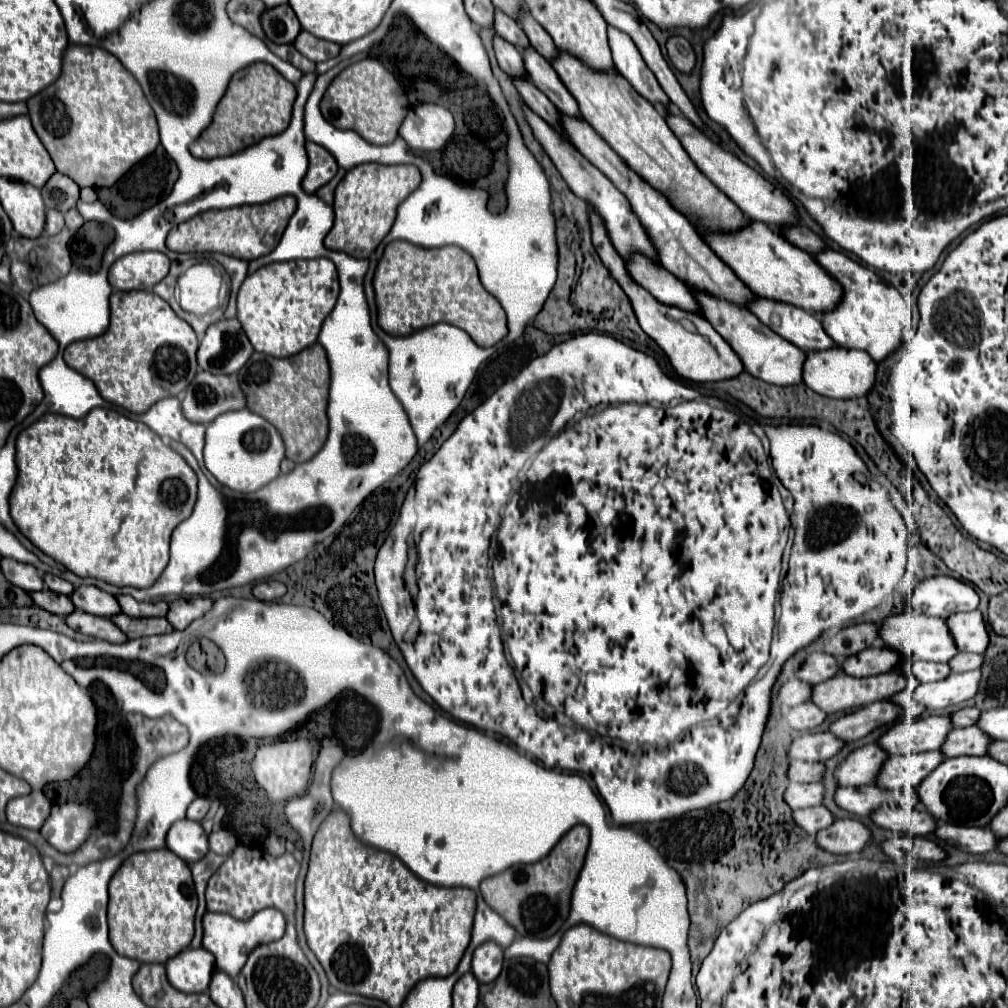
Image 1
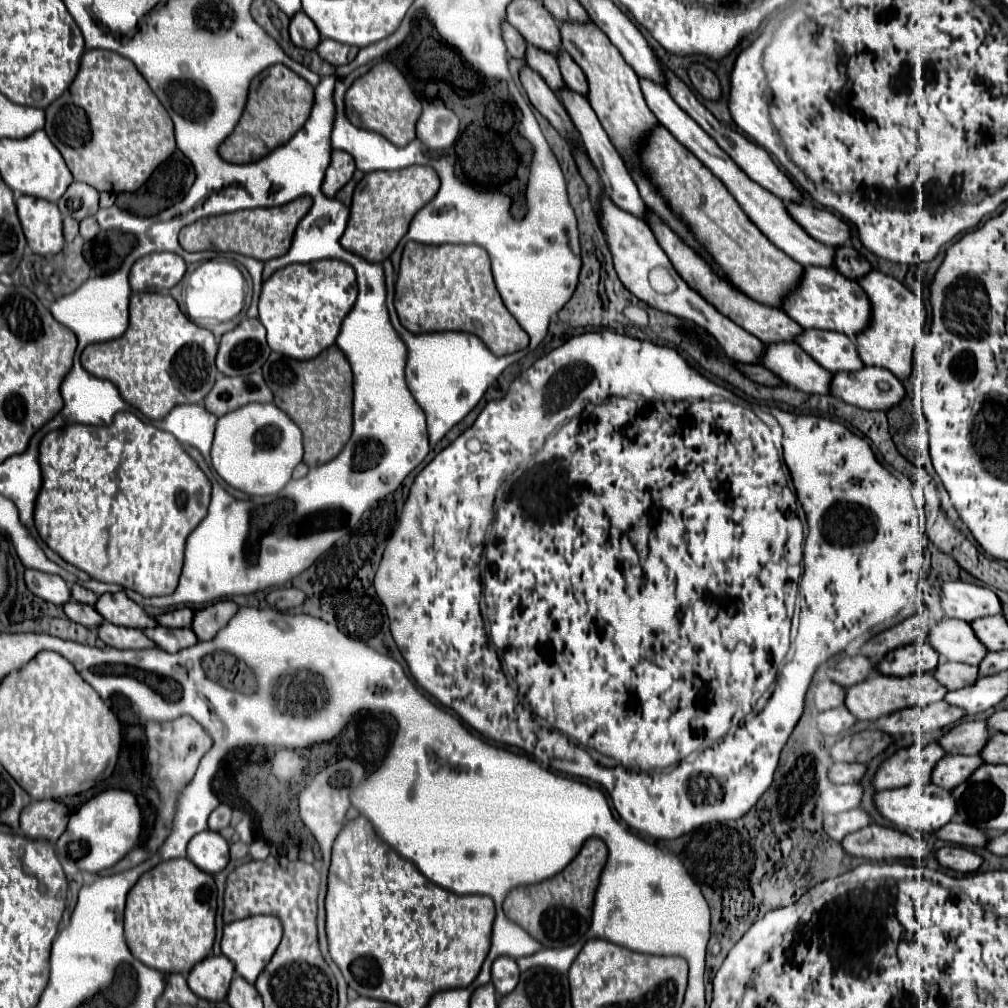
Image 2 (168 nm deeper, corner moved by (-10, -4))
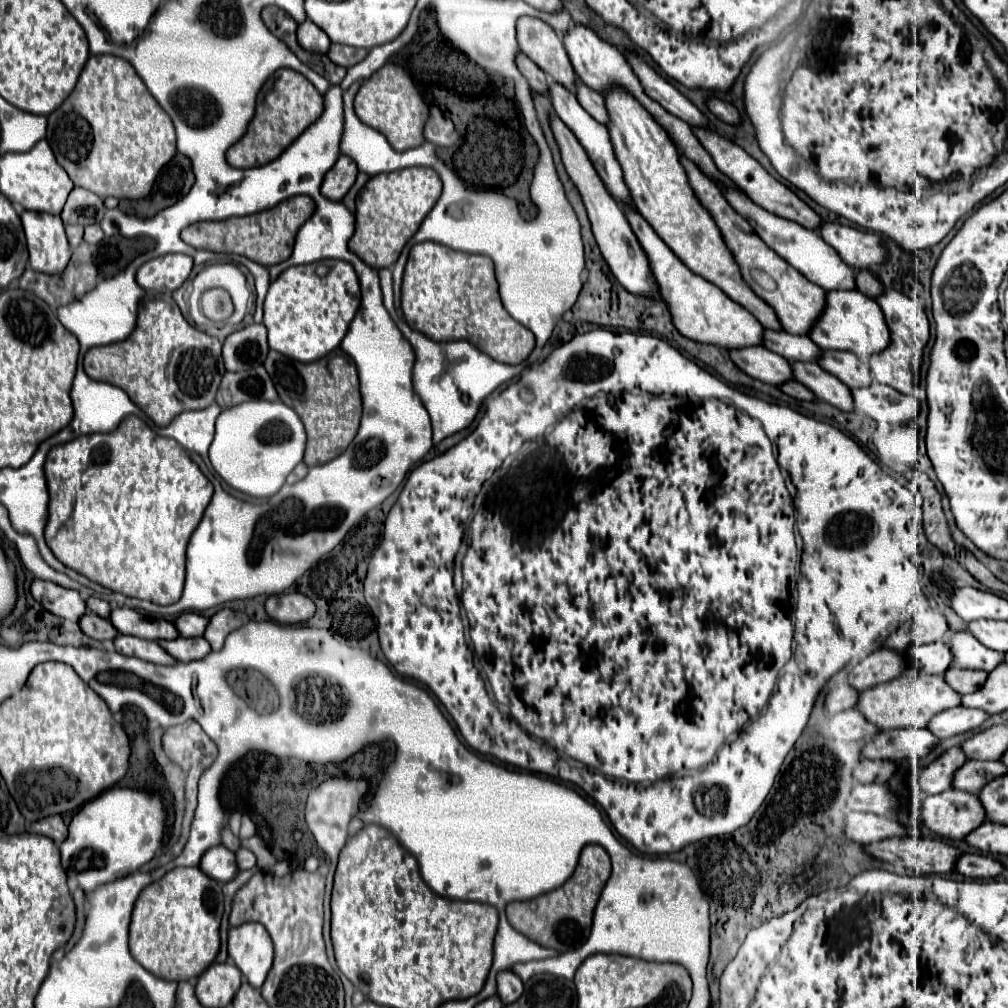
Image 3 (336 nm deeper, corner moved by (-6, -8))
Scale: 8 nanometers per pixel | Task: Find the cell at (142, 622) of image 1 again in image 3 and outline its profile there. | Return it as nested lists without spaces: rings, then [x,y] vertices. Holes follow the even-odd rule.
[[[177,636],[173,640],[157,640],[157,644],[161,648],[165,648],[165,652],[169,652],[179,662],[199,660],[199,658],[205,658],[211,652],[211,648],[209,648],[205,638],[183,638],[183,636]]]

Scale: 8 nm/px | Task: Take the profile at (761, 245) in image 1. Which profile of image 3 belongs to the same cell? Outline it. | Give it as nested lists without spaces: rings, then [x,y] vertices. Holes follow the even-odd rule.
[[[829,290],[825,294],[825,308],[809,330],[809,338],[823,350],[849,350],[861,360],[867,360],[871,354],[889,346],[889,328],[873,298],[857,290]]]

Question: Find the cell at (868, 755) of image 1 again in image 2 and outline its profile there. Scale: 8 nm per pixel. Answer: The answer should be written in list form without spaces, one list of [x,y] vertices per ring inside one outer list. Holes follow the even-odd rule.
[[[937,742],[929,744],[929,754],[927,762],[921,756],[921,748],[911,746],[911,748],[901,748],[895,752],[889,760],[883,762],[879,772],[873,778],[875,790],[893,790],[893,788],[903,788],[909,786],[911,782],[923,780],[923,784],[931,782],[931,772],[935,764],[947,754]]]

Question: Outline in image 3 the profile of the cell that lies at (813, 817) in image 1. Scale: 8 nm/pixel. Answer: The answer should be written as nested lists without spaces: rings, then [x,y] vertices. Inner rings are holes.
[[[851,812],[843,818],[843,834],[853,842],[869,844],[891,836],[905,836],[907,830],[893,818]]]

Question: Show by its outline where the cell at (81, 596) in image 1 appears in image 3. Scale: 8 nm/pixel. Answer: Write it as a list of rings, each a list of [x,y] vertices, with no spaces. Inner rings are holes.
[[[127,606],[111,610],[109,620],[121,634],[131,634],[131,636],[147,638],[147,640],[159,640],[159,638],[171,640],[177,636],[177,630],[173,628],[171,622],[167,622],[163,618],[153,620],[153,618],[143,616],[137,610],[131,610]]]

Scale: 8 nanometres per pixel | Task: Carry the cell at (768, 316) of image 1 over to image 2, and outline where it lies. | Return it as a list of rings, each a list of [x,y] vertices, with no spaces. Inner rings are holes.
[[[803,330],[797,344],[829,372],[857,372],[865,364],[857,354],[857,346],[847,336],[837,332]]]

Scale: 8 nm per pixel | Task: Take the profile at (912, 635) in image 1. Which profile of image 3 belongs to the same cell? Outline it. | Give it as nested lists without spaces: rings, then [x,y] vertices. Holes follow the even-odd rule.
[[[969,630],[955,632],[953,638],[947,642],[949,650],[953,652],[951,664],[961,668],[973,668],[973,670],[985,670],[991,672],[1001,662],[1001,652],[993,652],[985,648]]]

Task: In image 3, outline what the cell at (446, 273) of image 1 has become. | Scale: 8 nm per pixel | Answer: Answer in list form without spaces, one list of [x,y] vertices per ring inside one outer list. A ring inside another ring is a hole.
[[[437,242],[415,244],[403,272],[401,310],[405,322],[427,338],[437,342],[467,340],[503,364],[519,364],[535,348],[535,336],[503,308],[493,260],[483,254],[449,250]]]

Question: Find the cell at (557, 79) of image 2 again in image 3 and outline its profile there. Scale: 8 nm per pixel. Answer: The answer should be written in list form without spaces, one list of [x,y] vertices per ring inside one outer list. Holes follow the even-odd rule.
[[[551,82],[551,84],[549,84],[549,98],[551,98],[551,102],[553,102],[553,108],[555,108],[557,116],[571,128],[571,132],[575,132],[577,140],[579,140],[581,146],[587,150],[589,160],[593,160],[593,166],[595,166],[595,170],[599,172],[599,176],[601,176],[603,184],[607,186],[609,194],[611,194],[617,202],[627,202],[627,204],[633,206],[633,200],[631,200],[631,196],[629,196],[629,190],[627,190],[627,186],[625,186],[625,182],[623,182],[621,166],[619,166],[619,162],[617,162],[617,158],[615,158],[615,152],[613,152],[613,148],[611,148],[611,140],[609,140],[607,128],[605,128],[603,124],[599,124],[597,120],[593,120],[593,118],[581,108],[581,104],[577,102],[575,94],[571,94],[571,92],[569,92],[567,88],[563,88],[561,84],[557,84],[557,82]]]

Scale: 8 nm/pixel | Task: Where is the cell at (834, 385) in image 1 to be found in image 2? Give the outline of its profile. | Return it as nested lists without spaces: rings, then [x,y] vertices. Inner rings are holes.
[[[865,366],[859,372],[837,372],[831,394],[865,410],[889,410],[905,398],[905,386],[885,368]]]

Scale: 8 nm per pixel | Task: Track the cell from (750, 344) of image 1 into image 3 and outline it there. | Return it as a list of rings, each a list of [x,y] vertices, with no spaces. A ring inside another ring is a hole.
[[[791,362],[793,376],[799,384],[809,388],[817,400],[823,400],[839,410],[853,410],[851,390],[841,380],[825,372],[815,362]]]

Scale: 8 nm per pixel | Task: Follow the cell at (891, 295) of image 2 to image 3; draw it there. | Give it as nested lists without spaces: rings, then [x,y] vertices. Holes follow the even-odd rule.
[[[885,288],[883,294],[879,294],[877,298],[877,304],[881,306],[883,314],[885,314],[885,322],[889,326],[889,332],[891,332],[891,344],[889,348],[877,352],[875,356],[869,356],[869,368],[871,368],[871,374],[877,382],[883,382],[903,394],[913,394],[915,390],[915,380],[913,380],[913,374],[911,374],[911,360],[913,358],[919,358],[921,360],[921,354],[923,354],[923,348],[929,340],[929,320],[927,320],[927,314],[923,310],[923,306],[893,290],[893,288]]]

